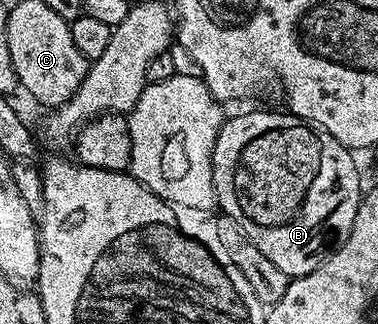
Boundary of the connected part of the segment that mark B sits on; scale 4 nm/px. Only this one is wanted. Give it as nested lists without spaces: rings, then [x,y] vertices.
[[[252,110],[249,114],[236,114],[227,119],[218,132],[218,140],[212,149],[212,179],[216,189],[216,201],[219,209],[232,217],[242,228],[244,235],[263,252],[272,263],[278,264],[282,272],[286,272],[289,279],[301,278],[318,264],[322,264],[334,253],[341,244],[350,236],[350,228],[354,228],[354,216],[358,216],[358,208],[362,197],[362,186],[360,190],[360,170],[356,167],[353,151],[348,150],[334,136],[330,136],[326,131],[321,130],[311,124],[301,124],[299,121],[292,120],[289,126],[280,126],[280,118],[276,114],[260,114]]]

